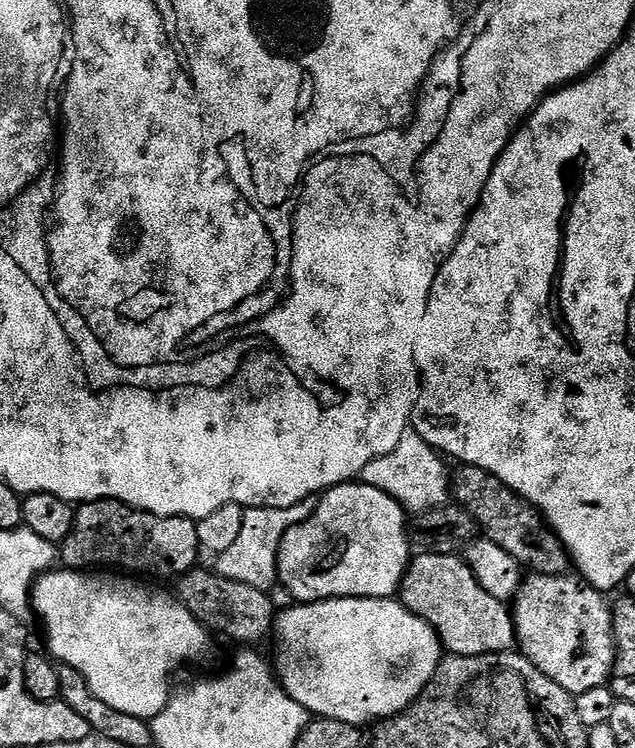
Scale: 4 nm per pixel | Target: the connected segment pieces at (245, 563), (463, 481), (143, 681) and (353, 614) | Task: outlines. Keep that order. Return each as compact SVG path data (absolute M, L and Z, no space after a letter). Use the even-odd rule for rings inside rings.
M315 495L308 496L301 504L296 504L293 508L245 509L242 534L238 534L238 542L234 542L234 546L230 546L225 552L221 552L215 557L215 571L219 572L221 576L238 582L246 582L255 588L271 589L271 584L275 585L278 580L276 550L285 530L310 518L310 514L317 509L318 504L319 497Z
M457 467L450 480L450 492L481 528L483 539L494 542L525 569L541 576L563 576L569 571L570 557L543 516L528 501L510 490L497 476L481 468Z
M84 570L56 571L45 572L32 589L35 615L44 619L44 628L48 631L47 651L59 663L74 666L74 670L86 678L88 689L102 698L106 706L114 706L114 710L122 710L122 714L134 714L140 720L151 721L168 705L168 679L172 671L191 656L207 650L208 629L173 593L171 596L168 592L147 588L144 585L147 583L139 579L125 579L120 574L89 574Z
M337 598L318 600L315 604L296 602L291 605L293 608L275 617L274 632L280 635L280 648L292 659L284 660L280 668L278 666L278 679L288 696L313 717L365 726L399 716L414 700L413 697L399 696L396 683L401 680L408 688L423 689L426 684L423 672L440 667L442 645L436 630L395 599L384 599Z

